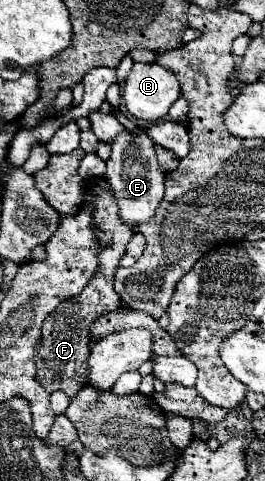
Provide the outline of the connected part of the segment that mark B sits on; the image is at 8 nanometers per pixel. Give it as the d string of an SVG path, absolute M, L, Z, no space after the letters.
M134 63L124 81L124 103L142 121L160 121L178 99L178 79L158 63Z

